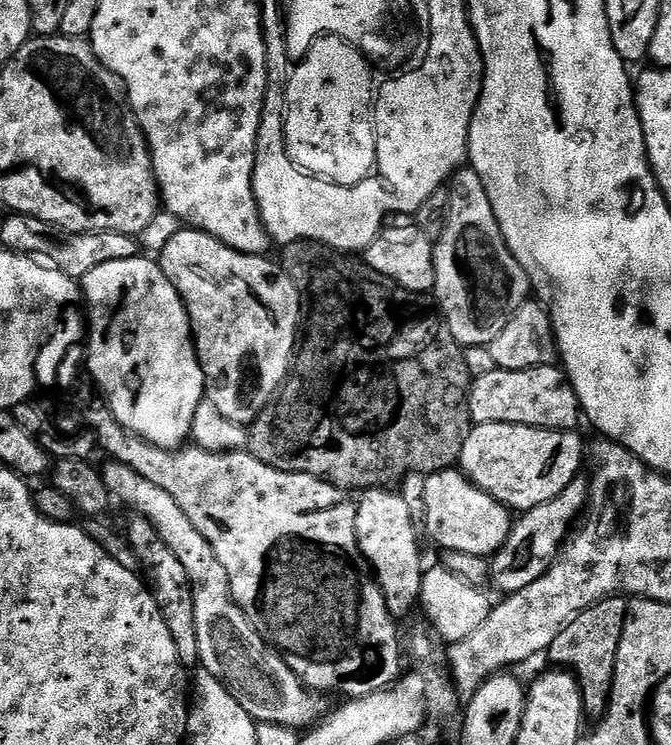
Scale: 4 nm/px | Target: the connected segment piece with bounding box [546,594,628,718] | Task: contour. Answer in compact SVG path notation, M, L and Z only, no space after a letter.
M623 595L607 596L594 606L582 610L558 638L548 647L546 656L575 676L580 687L580 698L584 703L584 715L599 718L608 709L610 690L614 682L614 666L618 658L618 642L622 642L622 626L626 622L628 600Z

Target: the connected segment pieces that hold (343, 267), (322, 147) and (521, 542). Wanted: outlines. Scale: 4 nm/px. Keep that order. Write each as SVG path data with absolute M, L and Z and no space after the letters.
M295 240L292 244L283 245L282 252L284 252L284 260L282 259L284 271L291 280L302 282L303 295L312 296L312 305L309 308L307 305L306 315L302 320L302 335L298 340L288 379L280 385L280 390L272 403L261 410L256 421L248 428L247 451L251 452L254 458L258 458L258 462L266 462L266 466L274 466L274 470L310 474L318 477L319 480L327 480L335 488L345 490L392 488L399 485L404 477L412 472L431 474L451 469L459 461L462 446L466 446L466 438L472 433L474 427L468 405L468 392L472 389L474 377L467 370L465 349L451 336L438 334L434 339L428 340L428 344L424 344L424 340L416 340L416 344L420 344L420 352L416 352L416 344L412 344L412 348L400 348L400 352L392 356L392 348L388 348L388 336L392 336L392 328L398 323L396 308L406 307L409 300L407 295L398 294L395 282L378 274L378 270L374 270L363 259L353 258L348 254L334 254L333 249L328 245L317 244L314 240Z
M327 35L317 37L304 59L291 71L286 90L284 148L287 156L309 175L350 186L363 183L365 177L373 173L376 165L376 81L369 65L369 59L347 39Z
M578 478L558 494L558 498L550 498L550 502L542 502L542 506L534 506L534 510L523 513L513 523L506 542L496 551L490 560L490 584L496 587L500 594L511 594L518 590L526 590L530 582L538 582L542 574L556 561L563 548L565 540L570 535L570 529L581 519L582 513L588 507L587 479Z

